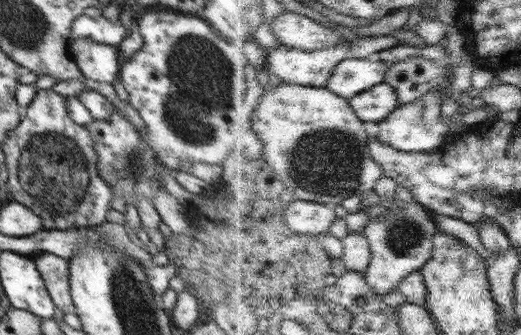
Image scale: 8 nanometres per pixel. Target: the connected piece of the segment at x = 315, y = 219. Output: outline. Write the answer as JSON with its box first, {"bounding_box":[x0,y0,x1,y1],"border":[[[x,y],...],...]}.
{"bounding_box":[287,199,335,235],"border":[[[296,199],[287,210],[287,223],[298,233],[305,235],[329,232],[335,220],[335,207],[317,201]]]}

